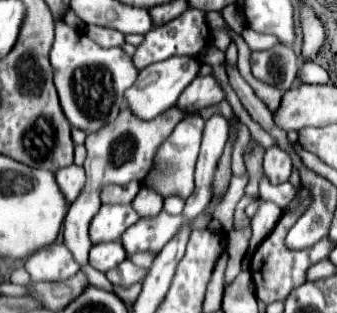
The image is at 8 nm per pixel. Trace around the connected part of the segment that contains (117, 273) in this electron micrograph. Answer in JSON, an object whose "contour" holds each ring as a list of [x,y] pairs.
{"contour":[[[125,258],[123,264],[119,264],[117,268],[113,268],[111,272],[107,272],[109,282],[113,284],[121,284],[121,286],[131,286],[135,282],[141,282],[145,276],[149,274],[149,270],[139,268],[131,262],[131,258]]]}

